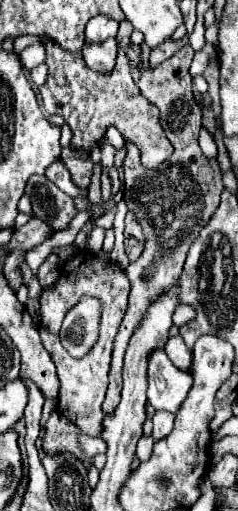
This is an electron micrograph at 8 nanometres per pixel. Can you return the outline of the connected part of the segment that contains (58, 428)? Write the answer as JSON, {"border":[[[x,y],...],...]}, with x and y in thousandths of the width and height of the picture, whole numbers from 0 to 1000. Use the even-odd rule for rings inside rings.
{"border":[[[227,804],[189,834],[189,851],[176,859],[176,879],[197,890],[239,890],[286,885],[332,904],[357,904],[357,885],[336,879],[328,855],[336,841],[273,814]]]}

